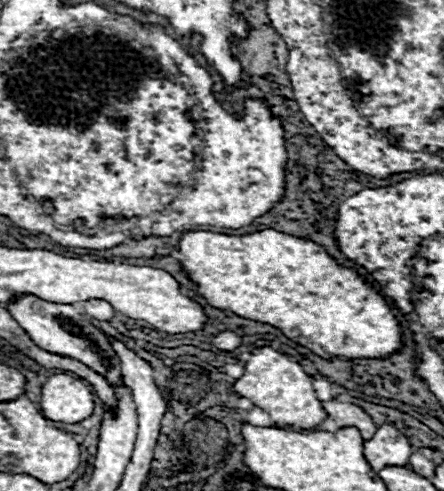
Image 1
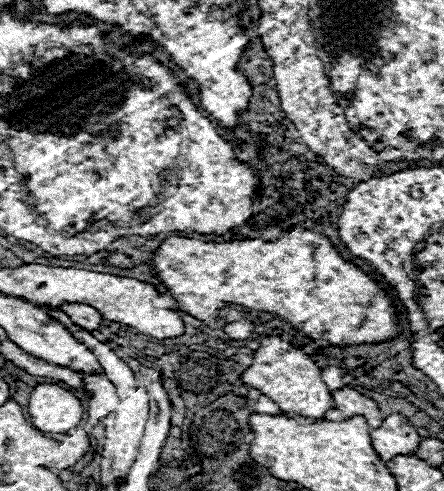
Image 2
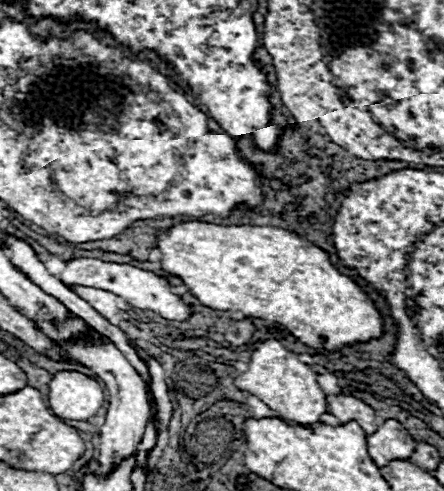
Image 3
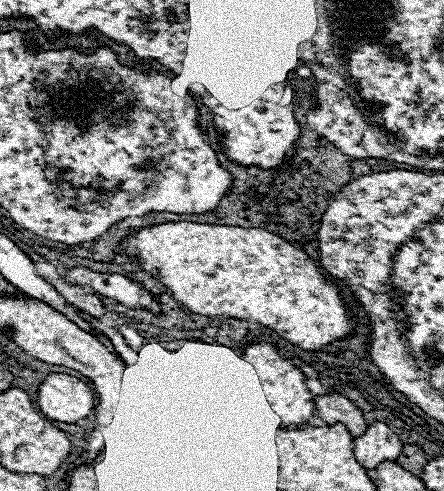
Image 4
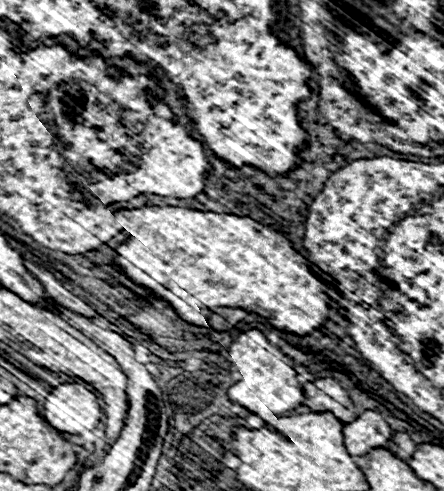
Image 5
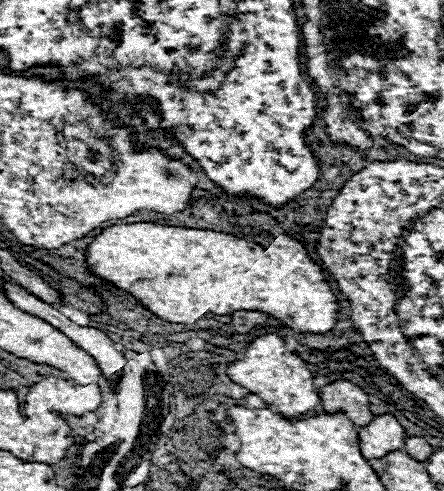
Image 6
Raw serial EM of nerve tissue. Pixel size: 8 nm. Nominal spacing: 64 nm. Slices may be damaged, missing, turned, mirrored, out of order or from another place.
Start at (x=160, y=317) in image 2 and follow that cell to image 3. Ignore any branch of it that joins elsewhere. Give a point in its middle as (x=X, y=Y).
(x=145, y=290)

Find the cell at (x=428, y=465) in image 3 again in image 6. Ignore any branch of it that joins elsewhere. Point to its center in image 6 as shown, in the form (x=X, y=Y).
(x=417, y=448)

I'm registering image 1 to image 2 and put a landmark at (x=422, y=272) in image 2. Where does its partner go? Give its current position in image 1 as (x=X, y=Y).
(x=411, y=281)

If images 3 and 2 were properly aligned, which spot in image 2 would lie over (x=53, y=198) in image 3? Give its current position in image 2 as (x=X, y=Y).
(x=32, y=210)

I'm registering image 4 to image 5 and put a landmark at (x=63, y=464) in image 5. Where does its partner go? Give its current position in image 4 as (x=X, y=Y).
(x=55, y=452)

